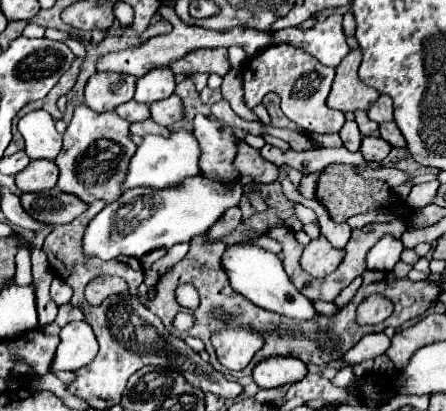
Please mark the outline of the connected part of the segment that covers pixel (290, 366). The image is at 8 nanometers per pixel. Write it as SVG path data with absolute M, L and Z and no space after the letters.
M269 356L255 364L253 380L259 388L277 388L283 384L299 382L307 374L307 366L293 356Z

